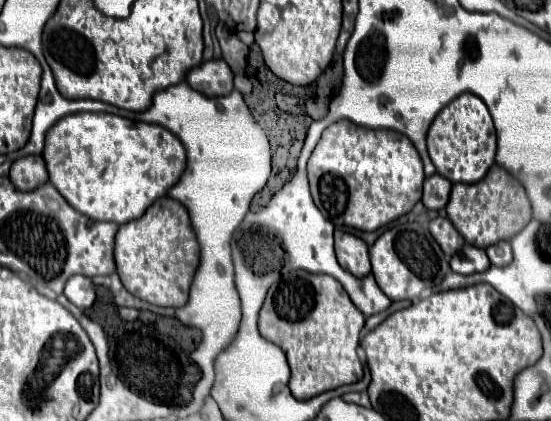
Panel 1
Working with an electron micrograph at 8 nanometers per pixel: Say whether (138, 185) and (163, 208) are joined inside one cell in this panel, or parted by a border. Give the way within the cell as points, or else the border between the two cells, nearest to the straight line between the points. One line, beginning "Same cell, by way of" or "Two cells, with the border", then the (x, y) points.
Two cells, with the border (119, 226), (124, 225), (124, 223), (129, 223), (130, 221), (134, 221), (134, 219), (139, 219), (160, 197), (168, 195)

